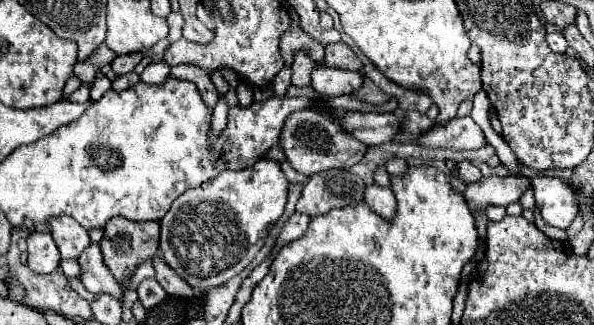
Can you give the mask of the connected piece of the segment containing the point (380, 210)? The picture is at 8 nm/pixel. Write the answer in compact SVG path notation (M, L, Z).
M367 186L365 188L365 202L369 208L379 214L383 220L393 220L397 210L397 200L389 188L381 186Z

